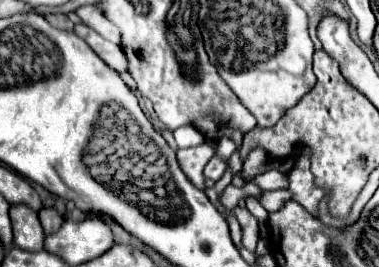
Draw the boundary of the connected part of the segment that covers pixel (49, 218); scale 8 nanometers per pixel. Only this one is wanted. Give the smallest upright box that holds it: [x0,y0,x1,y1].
[38,207,64,233]

